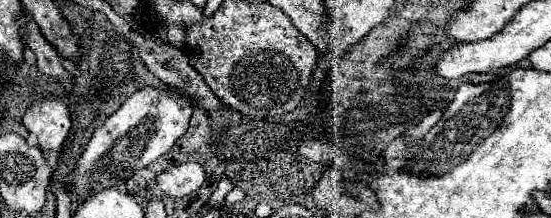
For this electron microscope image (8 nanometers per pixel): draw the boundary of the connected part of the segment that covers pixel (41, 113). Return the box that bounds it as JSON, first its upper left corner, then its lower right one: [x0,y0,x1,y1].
[23,98,73,152]

